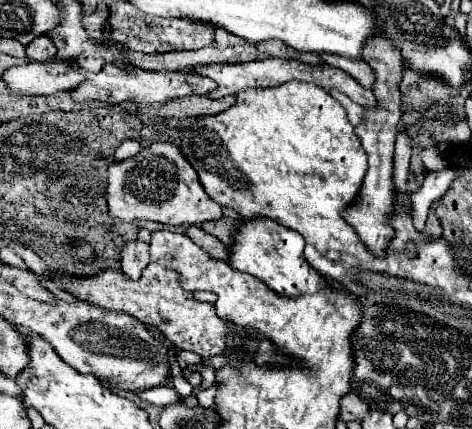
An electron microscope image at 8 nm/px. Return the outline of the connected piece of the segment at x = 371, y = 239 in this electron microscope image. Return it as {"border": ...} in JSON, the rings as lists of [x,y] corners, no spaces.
{"border":[[[376,33],[372,41],[366,41],[366,45],[362,45],[362,59],[376,73],[372,91],[376,95],[378,105],[366,109],[362,123],[354,127],[364,151],[368,153],[368,171],[366,171],[366,177],[362,179],[362,187],[356,201],[342,213],[342,217],[346,219],[348,225],[354,227],[360,241],[366,245],[366,249],[372,255],[384,257],[388,243],[394,239],[394,227],[390,225],[388,217],[394,211],[394,183],[392,183],[394,163],[392,161],[394,161],[394,141],[396,141],[396,133],[400,129],[400,117],[402,117],[400,81],[404,73],[404,63],[402,63],[400,49],[394,47],[388,37],[382,37],[382,33]]]}

